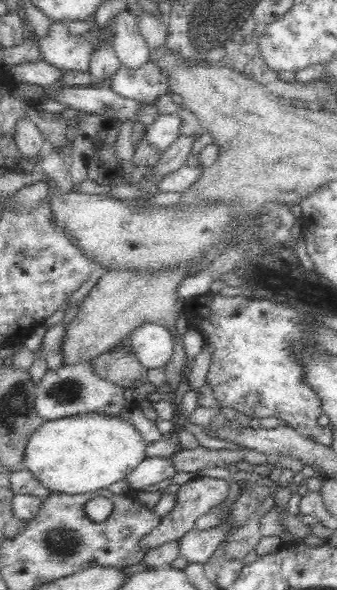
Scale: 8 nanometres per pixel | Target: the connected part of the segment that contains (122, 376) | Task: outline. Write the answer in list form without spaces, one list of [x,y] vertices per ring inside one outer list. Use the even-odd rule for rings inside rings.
[[[118,349],[117,351],[113,351],[113,353],[103,353],[92,360],[92,365],[94,373],[100,379],[123,389],[139,388],[148,381],[148,370],[141,366],[141,363],[138,362],[133,353],[124,351],[124,349]]]

